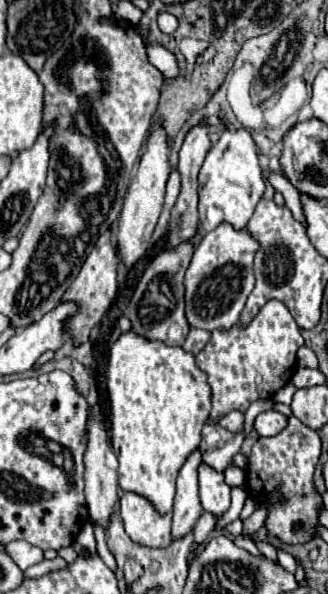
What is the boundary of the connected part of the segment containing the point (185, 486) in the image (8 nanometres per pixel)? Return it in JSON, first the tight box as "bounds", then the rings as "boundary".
{"bounds":[171,451,203,539],"boundary":[[[193,451],[177,477],[177,495],[173,507],[173,523],[171,523],[171,537],[181,539],[195,527],[197,519],[203,513],[199,501],[199,487],[197,487],[197,469],[201,465],[201,453]]]}

